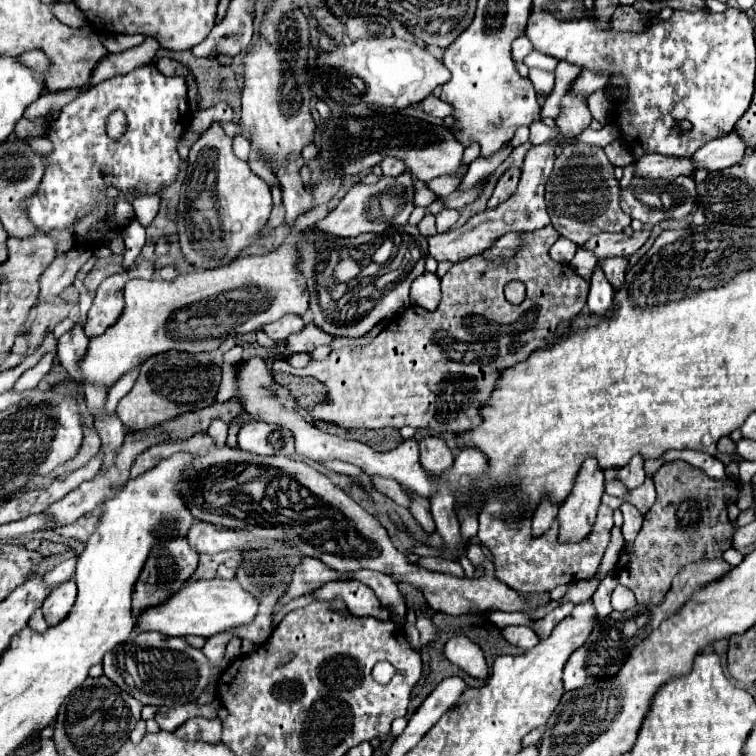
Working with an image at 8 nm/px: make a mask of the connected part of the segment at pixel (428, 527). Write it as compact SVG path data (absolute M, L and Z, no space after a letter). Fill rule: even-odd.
M408 491L408 495L412 497L412 503L410 503L408 509L414 515L414 519L422 525L422 529L426 533L434 533L436 529L434 529L434 521L432 521L432 515L430 515L430 503L428 503L428 499L424 499L424 497L416 495L416 493L410 493L410 491Z

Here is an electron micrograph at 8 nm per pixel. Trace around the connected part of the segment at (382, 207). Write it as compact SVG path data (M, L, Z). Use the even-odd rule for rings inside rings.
M402 173L398 177L382 177L374 185L354 185L346 197L338 203L334 211L330 211L322 221L316 223L316 231L322 231L332 237L356 237L360 233L376 231L382 233L388 225L404 225L414 209L414 177L410 173Z

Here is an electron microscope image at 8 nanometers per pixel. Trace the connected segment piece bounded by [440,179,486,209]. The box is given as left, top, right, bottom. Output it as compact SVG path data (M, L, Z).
M482 179L482 183L476 185L476 187L470 189L470 191L454 191L454 193L448 195L448 197L440 197L440 201L444 203L444 209L462 209L464 205L472 203L476 197L480 197L480 193L482 193L482 189L484 189L484 181L486 181L486 179Z

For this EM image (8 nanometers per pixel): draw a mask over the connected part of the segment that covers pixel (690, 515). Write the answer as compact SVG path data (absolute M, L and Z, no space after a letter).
M672 461L654 475L656 501L644 515L644 525L631 546L625 545L616 565L618 579L626 585L638 603L660 603L670 589L674 575L688 563L722 557L732 547L734 527L728 521L728 505L738 501L738 481L726 477L716 481L702 469L686 461Z

